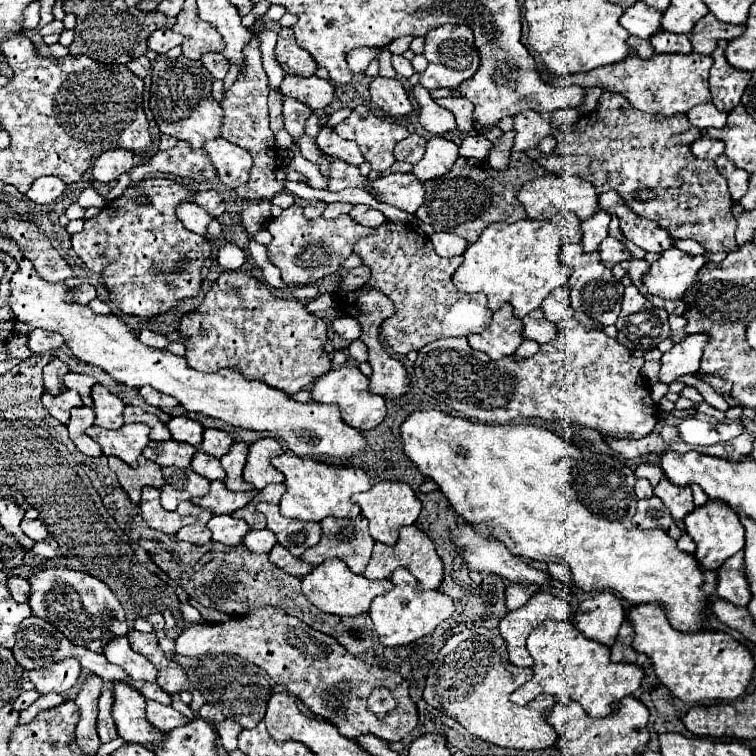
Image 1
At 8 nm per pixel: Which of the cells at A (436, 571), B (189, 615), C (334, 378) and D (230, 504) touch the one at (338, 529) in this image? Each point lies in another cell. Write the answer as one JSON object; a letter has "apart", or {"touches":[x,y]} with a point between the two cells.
{"A":{"touches":[368,558]},"B":"apart","C":"apart","D":"apart"}

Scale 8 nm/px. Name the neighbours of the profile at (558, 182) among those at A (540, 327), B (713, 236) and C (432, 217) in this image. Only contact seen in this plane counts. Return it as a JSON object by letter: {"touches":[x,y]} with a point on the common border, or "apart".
{"A":"apart","B":{"touches":[584,179]},"C":{"touches":[521,187]}}

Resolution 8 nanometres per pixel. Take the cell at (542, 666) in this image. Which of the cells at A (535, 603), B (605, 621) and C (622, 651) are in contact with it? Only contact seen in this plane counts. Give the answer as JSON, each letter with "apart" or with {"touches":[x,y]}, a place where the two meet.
{"A":{"touches":[533,629]},"B":{"touches":[588,637]},"C":{"touches":[623,662]}}

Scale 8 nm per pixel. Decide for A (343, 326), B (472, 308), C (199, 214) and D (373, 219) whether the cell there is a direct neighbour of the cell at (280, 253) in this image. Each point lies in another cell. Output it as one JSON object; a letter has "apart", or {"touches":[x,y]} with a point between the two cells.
{"A":"apart","B":{"touches":[360,238]},"C":"apart","D":{"touches":[359,223]}}

